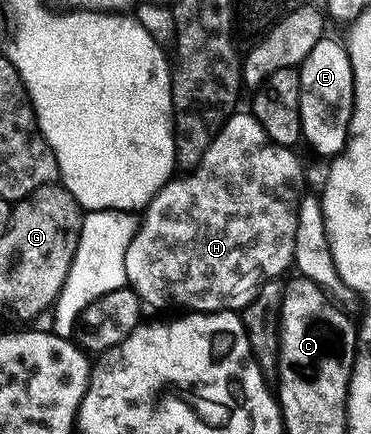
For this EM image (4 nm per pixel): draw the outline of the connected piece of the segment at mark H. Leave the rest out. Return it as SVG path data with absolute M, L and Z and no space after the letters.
M234 112L229 115L225 125L213 135L213 143L207 148L207 152L200 166L188 176L174 177L161 187L160 192L153 197L147 209L144 211L145 224L138 230L137 236L131 238L130 246L123 257L123 265L126 268L126 280L134 294L141 299L146 307L149 306L185 306L189 312L212 312L214 310L232 310L240 312L256 294L261 291L264 282L272 282L280 279L281 273L288 266L292 267L297 252L296 236L298 229L298 211L302 205L303 192L301 192L301 162L293 155L294 151L288 146L275 144L263 132L263 128L253 119L252 113Z

